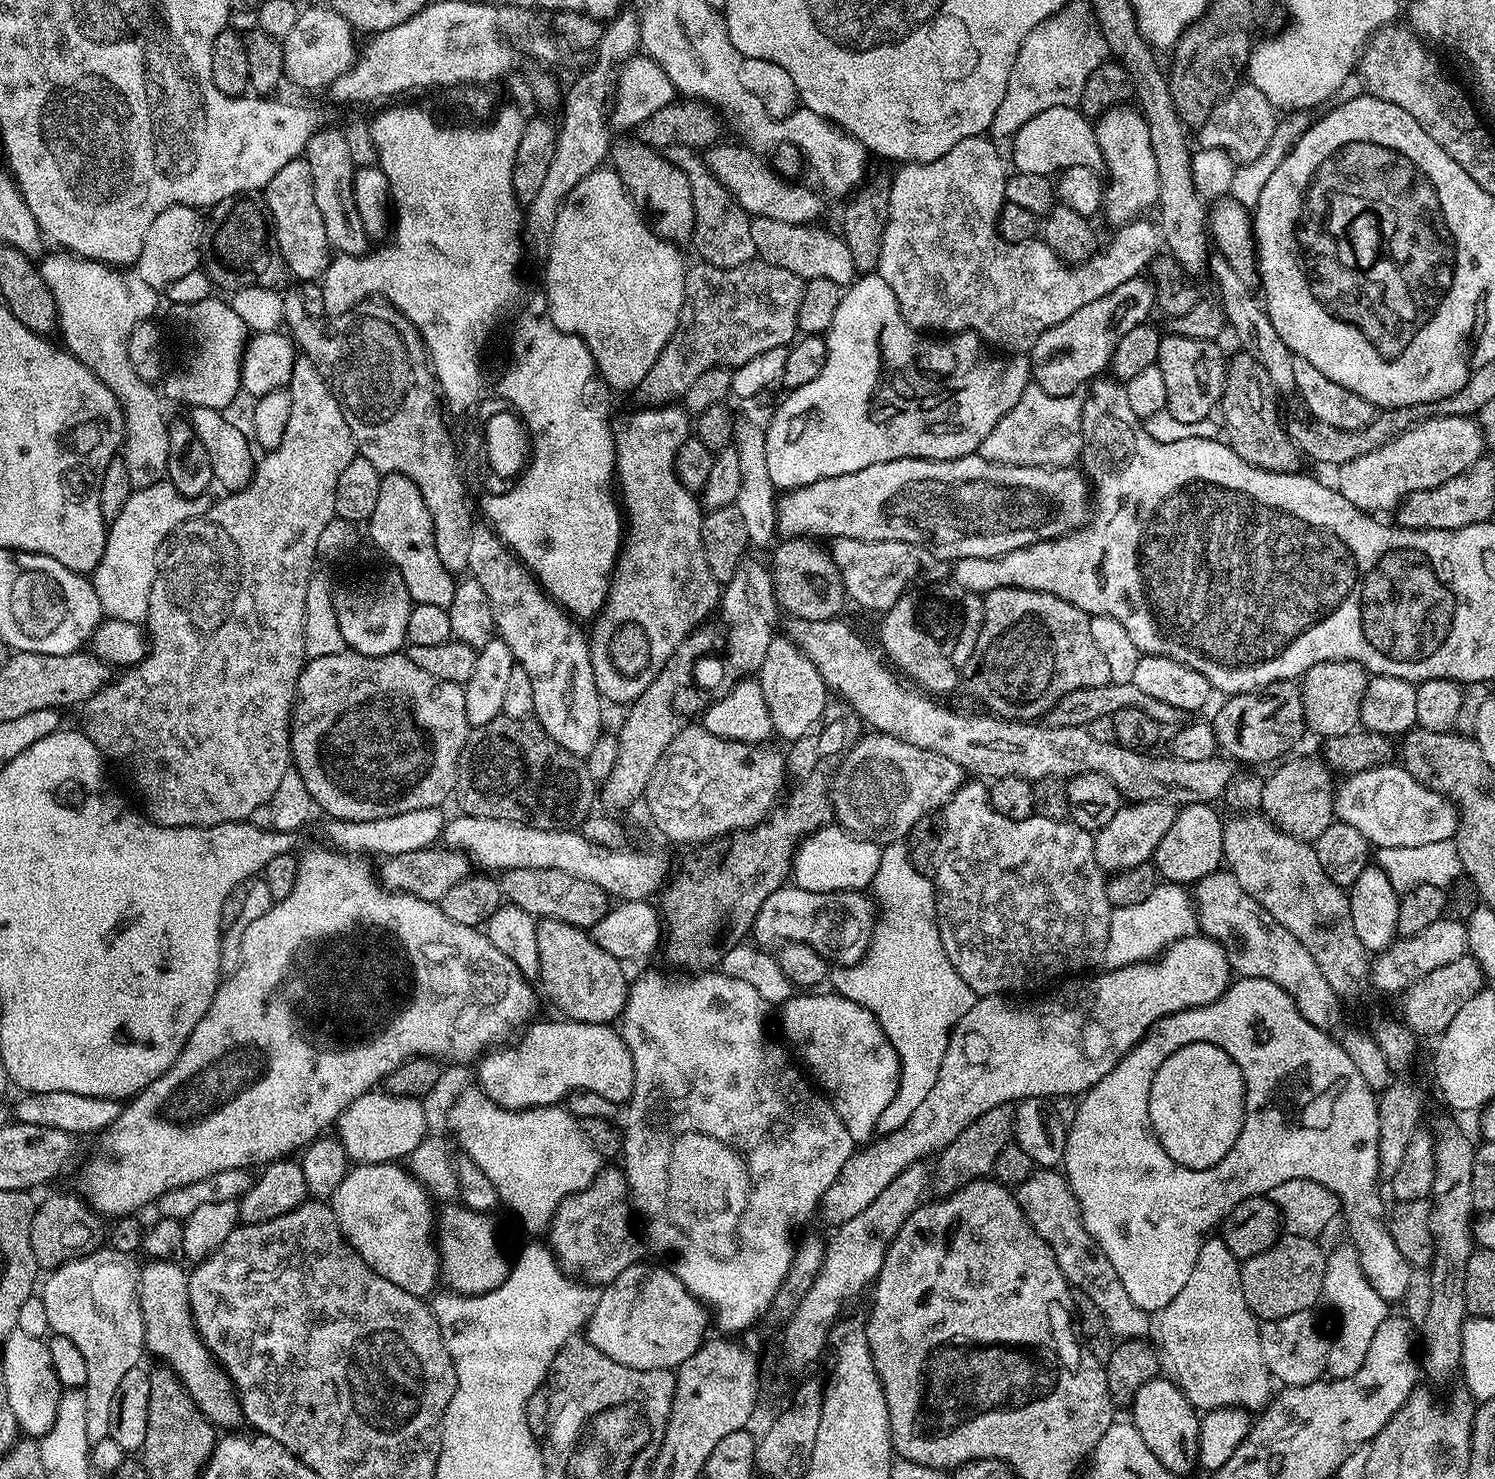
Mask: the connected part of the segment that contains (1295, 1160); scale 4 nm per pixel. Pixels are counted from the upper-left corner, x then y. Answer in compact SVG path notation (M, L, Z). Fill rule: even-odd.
M1241 976L1233 979L1222 994L1222 998L1218 998L1214 1003L1201 1008L1187 1008L1181 1012L1175 1012L1171 1017L1164 1017L1129 1050L1122 1058L1122 1062L1118 1062L1118 1066L1114 1066L1114 1070L1110 1070L1110 1074L1106 1074L1106 1078L1102 1078L1096 1085L1083 1093L1079 1097L1078 1103L1080 1105L1077 1106L1072 1120L1070 1116L1070 1123L1066 1128L1068 1137L1066 1138L1062 1171L1068 1177L1070 1186L1078 1198L1084 1225L1090 1230L1090 1234L1098 1242L1098 1246L1102 1246L1106 1258L1110 1258L1110 1263L1118 1273L1118 1278L1126 1289L1126 1294L1130 1294L1130 1299L1134 1301L1134 1306L1138 1306L1143 1312L1158 1314L1166 1306L1170 1306L1170 1302L1174 1302L1174 1298L1181 1292L1182 1286L1186 1286L1190 1274L1194 1274L1194 1262L1198 1262L1198 1250L1202 1250L1206 1237L1211 1233L1208 1231L1216 1223L1217 1227L1221 1222L1227 1220L1229 1214L1234 1210L1234 1206L1238 1206L1251 1196L1270 1194L1274 1190L1274 1186L1282 1186L1282 1182L1290 1182L1294 1178L1318 1182L1331 1189L1338 1197L1343 1219L1348 1219L1348 1232L1352 1235L1353 1240L1351 1243L1359 1254L1364 1277L1370 1282L1370 1286L1374 1286L1377 1294L1389 1302L1400 1300L1407 1294L1408 1287L1412 1284L1414 1269L1411 1264L1406 1262L1406 1258L1402 1258L1398 1246L1394 1246L1394 1238L1390 1238L1386 1208L1384 1212L1384 1200L1380 1197L1382 1169L1380 1166L1380 1115L1378 1114L1377 1093L1373 1092L1370 1086L1366 1086L1366 1078L1362 1078L1362 1074L1358 1074L1358 1066L1354 1066L1350 1054L1346 1054L1346 1050L1342 1050L1339 1042L1329 1033L1309 1022L1298 1010L1294 998L1290 998L1290 994L1286 994L1286 990L1282 990L1282 986L1274 986L1274 982L1270 982L1266 978ZM1188 1043L1218 1044L1241 1067L1242 1078L1245 1082L1245 1120L1241 1133L1238 1134L1237 1141L1234 1142L1229 1153L1217 1165L1210 1166L1209 1169L1188 1169L1166 1154L1166 1150L1155 1136L1147 1105L1150 1102L1150 1086L1155 1072L1172 1054L1174 1046Z

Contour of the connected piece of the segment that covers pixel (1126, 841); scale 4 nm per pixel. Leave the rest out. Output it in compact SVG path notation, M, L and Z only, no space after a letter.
M1142 800L1125 803L1114 814L1114 818L1094 836L1094 854L1098 866L1105 873L1121 872L1130 866L1147 864L1153 859L1155 848L1166 837L1166 832L1174 824L1178 808L1167 800Z

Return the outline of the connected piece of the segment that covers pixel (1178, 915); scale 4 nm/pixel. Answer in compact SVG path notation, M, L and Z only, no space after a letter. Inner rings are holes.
M1160 882L1146 902L1112 909L1110 938L1106 938L1103 963L1108 968L1143 964L1146 960L1156 959L1175 940L1195 936L1197 932L1196 906L1189 889L1183 884Z

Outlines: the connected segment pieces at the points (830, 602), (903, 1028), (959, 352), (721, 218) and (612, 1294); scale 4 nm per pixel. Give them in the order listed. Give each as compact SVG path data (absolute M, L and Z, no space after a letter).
M784 538L771 549L772 585L776 603L797 620L834 620L846 605L844 583L832 561L831 551L812 538Z
M897 842L881 847L878 874L874 874L870 892L882 911L879 913L876 929L872 931L868 952L857 964L829 971L827 983L836 995L850 998L876 1015L876 1021L884 1027L888 1041L894 1046L900 1059L900 1081L894 1094L894 1102L890 1102L886 1110L882 1110L882 1118L878 1118L876 1123L877 1133L887 1134L901 1128L912 1117L914 1110L918 1110L918 1105L926 1099L926 1094L934 1090L934 1082L938 1082L938 1070L942 1066L942 1058L946 1054L946 1046L956 1023L964 1017L966 1010L970 1010L970 1006L974 1006L978 997L962 980L958 971L954 970L946 956L942 935L939 934L938 897L933 881L914 866L907 843Z
M864 274L847 285L846 291L838 302L838 310L834 313L834 322L830 322L826 333L826 366L822 366L822 374L814 378L814 382L806 382L806 386L798 386L787 393L788 397L776 408L772 421L766 424L766 470L770 470L772 484L777 490L801 488L810 482L818 482L822 478L834 478L838 474L854 474L854 470L866 470L866 466L874 466L878 462L891 460L953 460L970 456L980 451L980 444L986 442L986 434L1018 406L1018 398L1022 398L1022 390L1032 380L1032 365L1024 354L997 354L979 336L972 332L958 332L933 338L923 331L910 327L900 312L898 302L894 298L894 290L886 286L884 279L878 274Z
M671 144L669 148L663 149L663 154L666 162L674 162L674 166L678 166L678 170L682 170L682 174L686 174L686 182L690 182L690 194L694 198L694 230L690 244L691 247L696 247L696 252L700 255L697 257L703 263L713 264L719 268L742 266L757 259L754 238L750 234L752 221L748 213L742 210L742 206L738 206L738 202L728 193L726 186L722 186L722 182L718 182L718 178L714 178L714 174L704 162L703 155L697 149L687 148L681 144Z
M641 1262L630 1266L626 1270L622 1270L622 1274L618 1274L618 1278L614 1278L610 1283L603 1285L600 1301L594 1310L594 1314L589 1318L586 1325L586 1339L594 1346L598 1346L598 1350L602 1350L602 1354L606 1354L608 1358L614 1358L614 1362L622 1362L622 1366L630 1366L634 1370L666 1370L671 1368L673 1370L679 1368L682 1362L686 1362L686 1358L690 1358L690 1354L694 1354L704 1343L708 1324L710 1328L710 1312L705 1305L700 1301L695 1300L693 1296L686 1290L686 1286L675 1274L672 1273L671 1267L663 1266L659 1268L656 1264L647 1264Z

